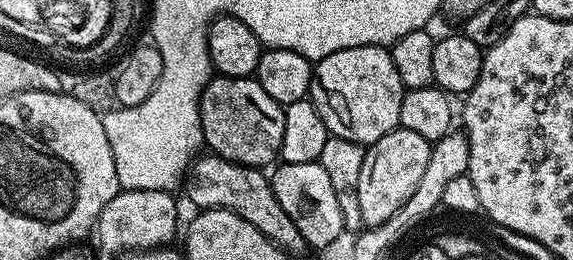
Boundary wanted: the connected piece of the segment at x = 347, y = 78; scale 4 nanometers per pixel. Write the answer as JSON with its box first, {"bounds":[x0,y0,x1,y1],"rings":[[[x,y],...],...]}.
{"bounds":[309,44,406,146],"rings":[[[376,44],[335,50],[335,54],[316,61],[309,96],[332,135],[370,146],[399,127],[399,110],[406,91],[399,70],[395,70],[392,51]]]}

